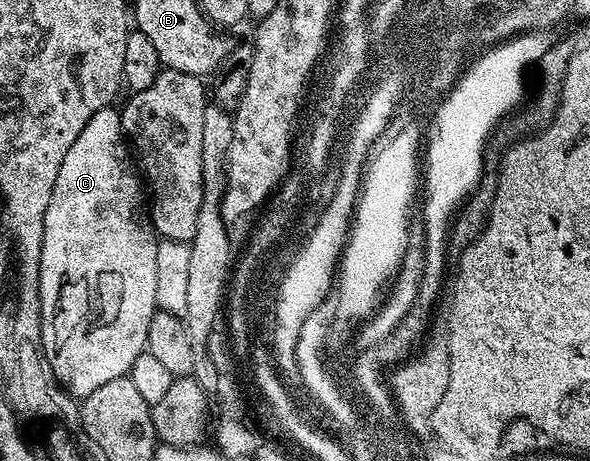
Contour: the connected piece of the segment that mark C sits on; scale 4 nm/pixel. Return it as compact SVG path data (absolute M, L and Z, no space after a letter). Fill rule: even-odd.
M113 105L99 109L99 113L95 113L95 117L87 121L87 125L83 125L83 133L75 137L71 149L67 149L67 157L63 157L63 165L59 165L59 177L55 177L55 189L51 189L51 201L47 201L47 213L43 217L43 249L39 269L41 344L58 384L74 397L90 395L95 393L95 389L99 389L99 385L107 385L107 381L115 381L128 376L131 365L135 365L135 357L146 354L148 329L153 315L159 310L155 293L155 253L159 236L153 230L147 210L147 195L143 190L142 180L135 174L135 163L126 143L126 136L121 130L120 110Z

